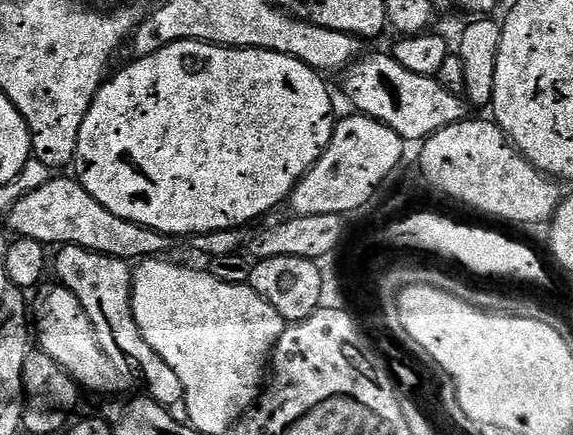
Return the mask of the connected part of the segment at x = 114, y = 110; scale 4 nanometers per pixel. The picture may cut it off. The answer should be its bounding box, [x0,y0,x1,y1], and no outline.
[74,39,334,237]

